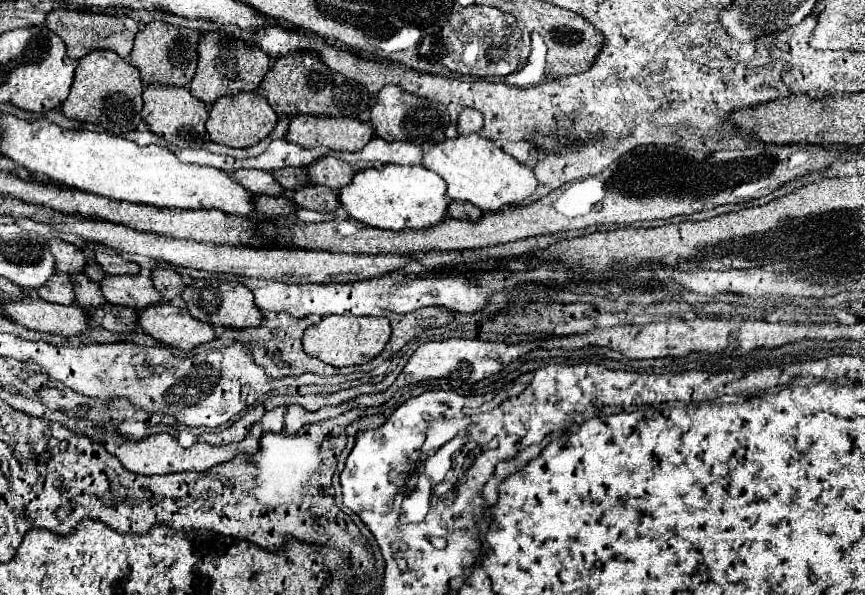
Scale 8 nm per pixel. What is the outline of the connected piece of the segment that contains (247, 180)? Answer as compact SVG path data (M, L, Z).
M231 170L231 178L235 178L235 182L239 182L245 190L251 190L251 194L273 196L285 192L279 182L275 182L273 176L263 170Z

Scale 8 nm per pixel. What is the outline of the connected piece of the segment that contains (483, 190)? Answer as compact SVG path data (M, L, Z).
M461 134L453 140L435 142L423 152L421 164L437 172L447 182L447 196L451 200L471 202L483 212L497 212L503 206L513 206L529 198L537 186L533 170L503 152L493 140L479 134Z

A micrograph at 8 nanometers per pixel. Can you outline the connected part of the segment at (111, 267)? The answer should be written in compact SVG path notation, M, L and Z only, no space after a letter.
M95 252L95 262L107 272L107 274L137 274L139 266L135 262L123 260L121 256L111 256L105 252Z

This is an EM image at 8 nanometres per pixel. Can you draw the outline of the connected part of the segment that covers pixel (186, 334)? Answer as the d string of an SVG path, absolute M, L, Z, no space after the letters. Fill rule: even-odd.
M159 302L139 310L137 326L141 326L143 332L151 334L155 340L179 350L191 350L197 344L211 342L215 338L211 324L193 318L185 308L169 302Z

